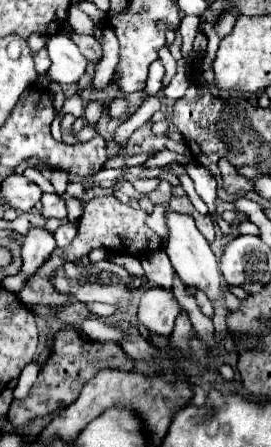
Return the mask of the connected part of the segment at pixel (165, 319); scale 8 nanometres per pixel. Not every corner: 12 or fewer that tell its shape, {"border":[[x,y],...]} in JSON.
{"border":[[147,288],[137,324],[169,336],[179,304],[165,288]]}

